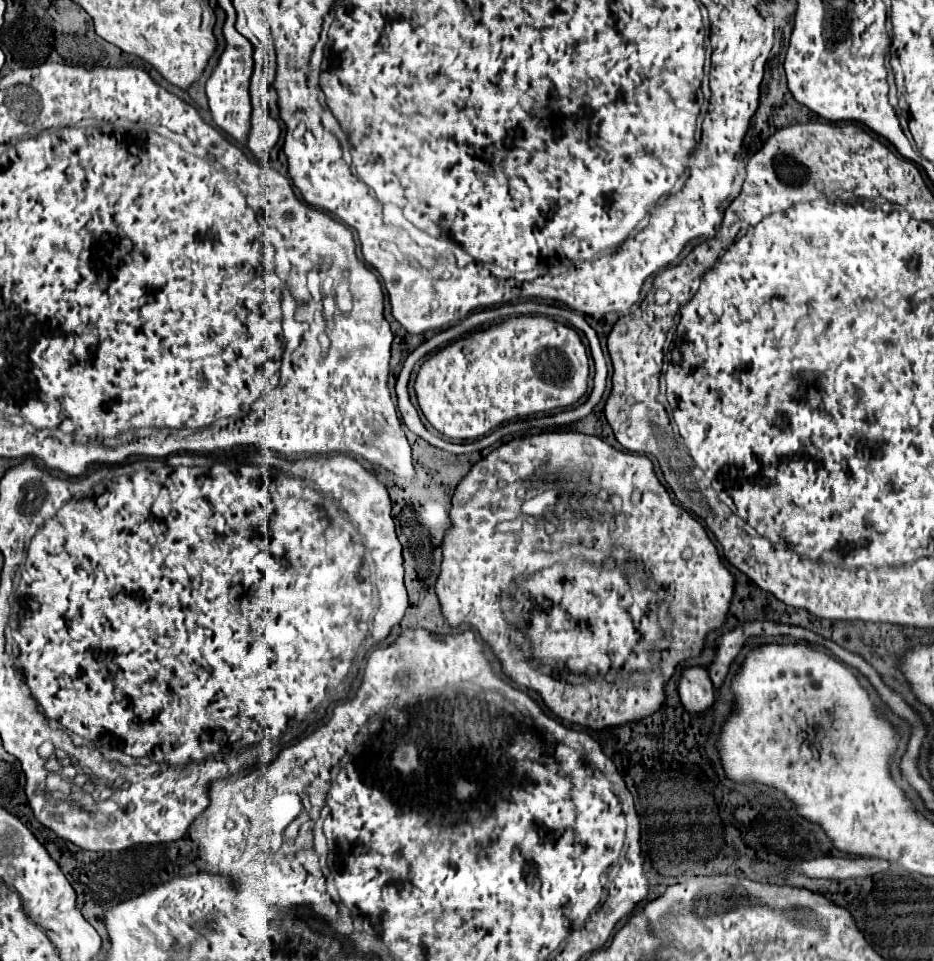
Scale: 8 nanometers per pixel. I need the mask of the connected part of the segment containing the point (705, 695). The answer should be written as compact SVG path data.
M703 665L687 667L681 673L679 681L679 697L687 711L701 713L713 705L713 683L709 679L709 671Z

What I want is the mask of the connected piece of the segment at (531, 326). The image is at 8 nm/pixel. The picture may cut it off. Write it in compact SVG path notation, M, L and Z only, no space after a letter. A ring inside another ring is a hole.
M521 315L521 317L511 317L511 319L505 319L485 331L477 331L469 337L463 337L451 345L447 345L445 349L441 349L439 353L435 353L433 357L429 357L421 369L419 369L419 375L417 375L417 381L415 381L415 393L417 393L417 401L419 401L419 407L425 415L425 419L439 431L443 433L445 437L451 437L451 439L465 439L465 441L473 441L473 439L481 439L485 435L489 435L489 431L501 427L503 423L509 423L511 419L525 419L525 417L533 417L533 415L541 415L541 413L549 413L549 411L557 411L557 409L567 409L571 405L575 405L585 393L587 393L587 387L589 387L589 359L587 359L587 351L585 351L585 345L581 343L581 337L577 335L577 331L573 327L567 327L551 317L543 317L543 315Z

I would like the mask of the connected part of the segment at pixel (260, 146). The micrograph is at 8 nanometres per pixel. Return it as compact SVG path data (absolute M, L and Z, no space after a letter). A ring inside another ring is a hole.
M251 115L251 131L247 137L247 147L267 165L269 151L279 139L281 127L273 115Z

